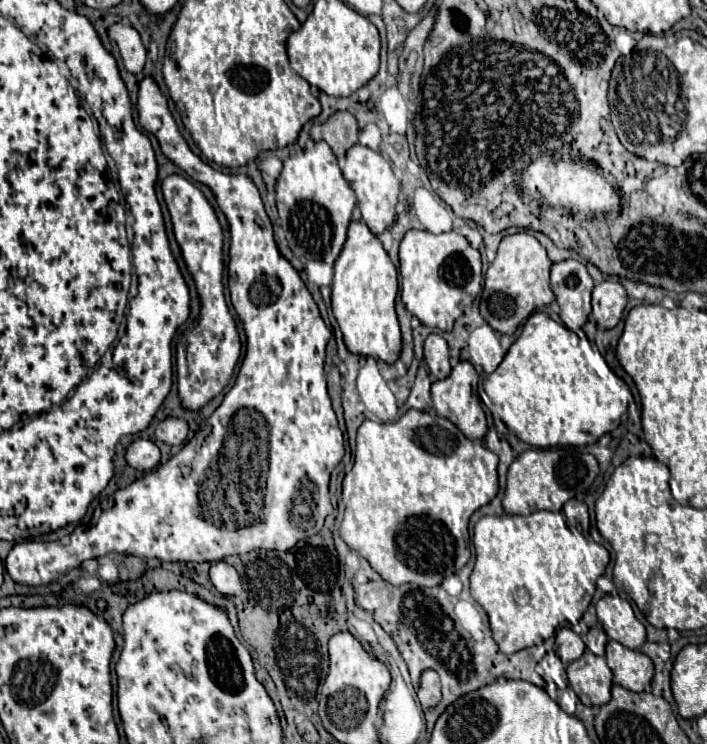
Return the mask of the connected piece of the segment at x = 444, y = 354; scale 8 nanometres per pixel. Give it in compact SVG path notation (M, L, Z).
M430 334L424 342L424 360L430 368L432 380L442 380L450 374L450 352L442 336Z

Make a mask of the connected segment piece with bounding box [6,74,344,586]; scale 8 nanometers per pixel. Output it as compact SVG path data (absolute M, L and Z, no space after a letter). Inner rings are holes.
M152 74L144 76L140 82L138 120L144 130L154 132L162 152L172 158L172 162L176 162L192 180L204 182L214 192L218 206L228 218L228 288L232 306L246 330L246 356L234 388L224 396L222 404L200 426L190 442L166 464L118 490L112 496L112 502L96 506L92 520L86 526L74 528L70 544L62 546L58 542L30 540L12 548L6 558L6 570L12 580L20 584L48 584L54 574L64 574L68 568L76 568L82 560L98 558L108 552L160 558L168 562L216 562L224 556L246 554L256 548L290 550L300 540L318 534L326 516L332 512L328 482L330 472L344 456L344 438L326 392L326 376L322 370L330 330L326 328L300 274L278 252L272 224L264 212L254 182L242 174L224 174L214 170L188 148L168 110L168 100ZM264 424L270 426L270 472L264 476L266 496L260 522L238 530L224 526L218 528L212 522L206 522L198 510L200 476L214 458L248 460L252 452L240 448L240 440L248 440L248 444L264 444Z

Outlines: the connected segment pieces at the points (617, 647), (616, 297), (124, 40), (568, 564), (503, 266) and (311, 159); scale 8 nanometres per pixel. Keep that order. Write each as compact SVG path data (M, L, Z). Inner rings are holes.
M614 640L606 644L606 662L614 674L614 684L632 692L642 692L654 676L654 664L646 654Z
M604 280L596 284L592 290L592 316L598 328L600 330L614 328L624 314L626 302L628 302L628 296L620 282Z
M114 22L108 28L108 36L112 42L116 42L116 46L122 54L124 68L132 74L142 72L144 60L146 60L146 48L140 40L140 34L132 26L126 26L122 22Z
M562 512L484 516L474 526L472 542L476 564L470 574L470 592L486 610L494 642L504 654L542 644L558 626L574 626L588 610L596 580L610 562L610 552L602 544L570 532Z
M526 232L504 236L494 262L490 264L484 280L480 314L500 334L514 334L516 328L538 308L556 300L550 290L550 266L542 244Z
M318 142L312 152L290 156L284 162L276 182L276 206L288 246L298 258L322 260L326 264L336 262L346 242L346 232L356 208L356 194L344 180L328 144Z

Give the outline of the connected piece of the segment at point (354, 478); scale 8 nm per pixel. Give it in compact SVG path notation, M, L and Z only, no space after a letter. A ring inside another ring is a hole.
M408 410L400 420L396 422L372 422L372 420L364 420L362 426L358 428L358 438L356 438L356 454L354 454L354 466L352 470L344 476L342 482L342 500L346 504L346 512L344 512L344 520L340 524L340 536L342 540L348 544L350 550L356 550L360 556L364 556L370 566L392 586L400 586L400 584L416 584L416 586L438 586L446 576L456 574L468 560L470 560L470 534L468 534L468 522L470 516L482 508L484 504L488 504L496 494L498 494L498 456L494 452L490 452L486 446L468 440L450 420L430 414L430 412L422 412L422 410Z

